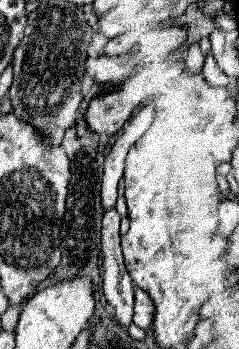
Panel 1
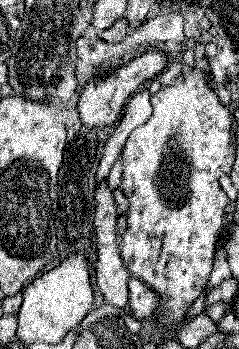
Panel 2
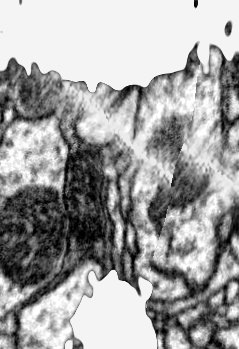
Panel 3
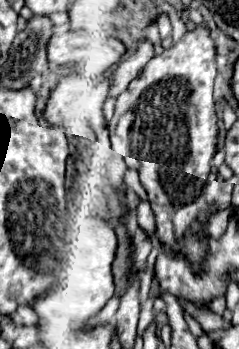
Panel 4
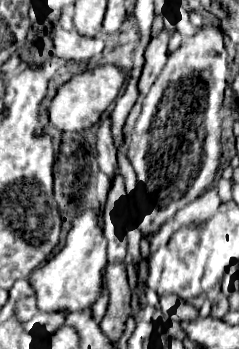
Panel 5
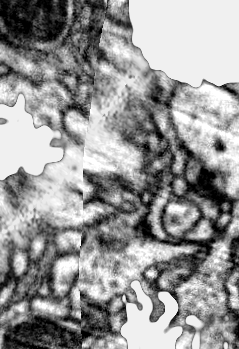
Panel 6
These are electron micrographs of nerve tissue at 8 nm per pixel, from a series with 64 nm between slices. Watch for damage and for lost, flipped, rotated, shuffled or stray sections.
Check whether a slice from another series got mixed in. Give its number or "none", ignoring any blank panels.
6

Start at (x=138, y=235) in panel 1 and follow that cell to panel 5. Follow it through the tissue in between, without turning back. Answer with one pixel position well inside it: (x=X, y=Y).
(x=176, y=137)

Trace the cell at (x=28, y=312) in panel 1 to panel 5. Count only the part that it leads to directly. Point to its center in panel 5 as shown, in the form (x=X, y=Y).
(x=70, y=282)

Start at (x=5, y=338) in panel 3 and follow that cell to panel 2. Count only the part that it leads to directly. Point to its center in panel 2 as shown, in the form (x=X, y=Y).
(x=6, y=330)

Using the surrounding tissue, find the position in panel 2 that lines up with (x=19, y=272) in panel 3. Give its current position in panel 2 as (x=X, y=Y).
(x=19, y=248)

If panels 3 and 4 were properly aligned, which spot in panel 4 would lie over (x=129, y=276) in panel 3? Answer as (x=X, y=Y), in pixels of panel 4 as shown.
(x=143, y=242)

